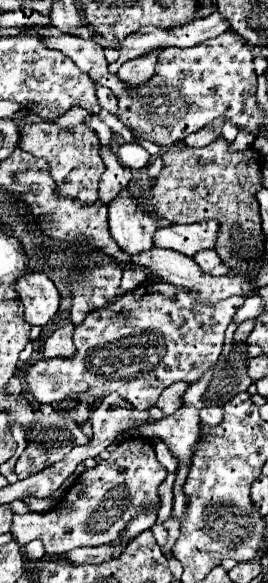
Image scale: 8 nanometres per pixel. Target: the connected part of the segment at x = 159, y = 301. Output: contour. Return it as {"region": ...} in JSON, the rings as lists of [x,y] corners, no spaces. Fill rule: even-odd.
{"region":[[[168,282],[138,286],[136,290],[118,298],[112,306],[88,314],[84,322],[74,328],[76,356],[60,360],[40,360],[32,364],[26,372],[28,392],[40,404],[56,404],[66,396],[90,394],[94,398],[104,398],[112,392],[118,392],[136,410],[148,410],[156,404],[164,388],[178,380],[196,382],[208,368],[216,364],[224,346],[224,330],[232,322],[232,316],[236,314],[236,308],[240,308],[240,304],[244,304],[242,296],[230,296],[214,306],[198,304],[194,292],[184,292]]]}

